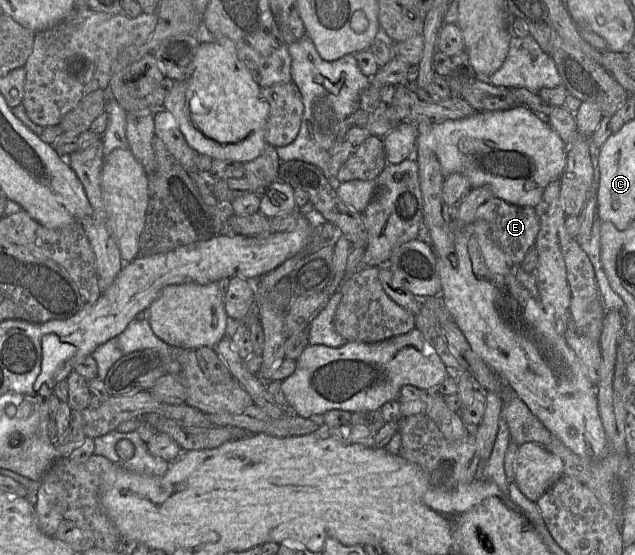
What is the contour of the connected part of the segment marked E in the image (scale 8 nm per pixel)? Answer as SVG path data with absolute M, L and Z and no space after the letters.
M486 186L472 188L452 210L452 220L466 225L476 220L485 220L490 228L490 236L514 265L520 265L528 251L535 246L540 222L535 207L519 206L496 197Z

